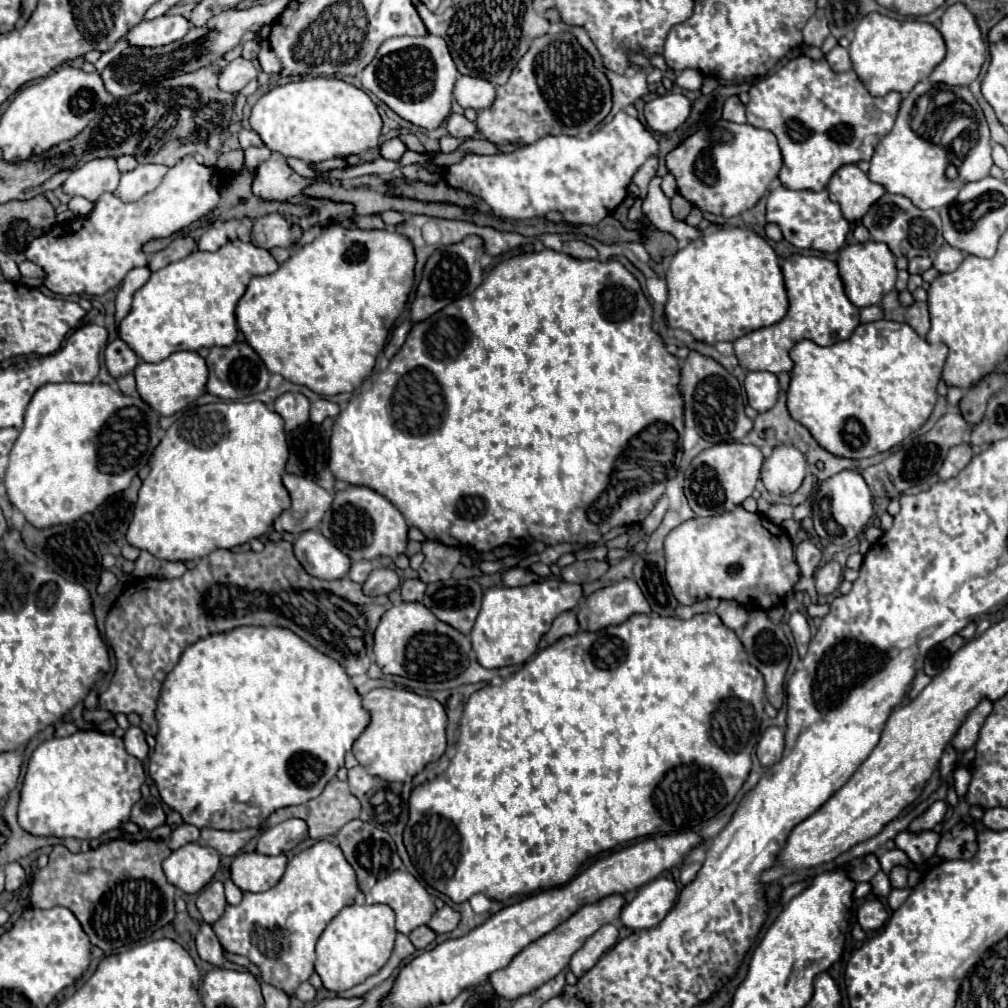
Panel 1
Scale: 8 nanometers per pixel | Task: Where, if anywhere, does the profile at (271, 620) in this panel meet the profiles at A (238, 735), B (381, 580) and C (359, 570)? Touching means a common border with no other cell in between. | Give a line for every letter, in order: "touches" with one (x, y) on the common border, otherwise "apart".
A: touches (254, 625)
B: touches (369, 594)
C: touches (354, 580)

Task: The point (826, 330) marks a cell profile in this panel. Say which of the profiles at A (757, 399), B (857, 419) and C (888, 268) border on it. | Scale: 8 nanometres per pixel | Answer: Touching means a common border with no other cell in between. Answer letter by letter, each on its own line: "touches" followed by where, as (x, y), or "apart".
A: touches (763, 370)
B: touches (820, 344)
C: touches (843, 286)

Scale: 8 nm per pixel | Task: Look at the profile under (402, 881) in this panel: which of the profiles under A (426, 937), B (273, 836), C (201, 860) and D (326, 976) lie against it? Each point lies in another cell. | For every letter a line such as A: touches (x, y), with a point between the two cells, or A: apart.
A: touches (416, 927)
B: apart
C: apart
D: touches (390, 908)

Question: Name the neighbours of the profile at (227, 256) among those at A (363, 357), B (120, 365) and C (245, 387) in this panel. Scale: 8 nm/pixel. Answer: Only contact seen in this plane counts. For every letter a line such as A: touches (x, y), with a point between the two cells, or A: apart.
A: touches (246, 289)
B: touches (130, 348)
C: touches (222, 345)

